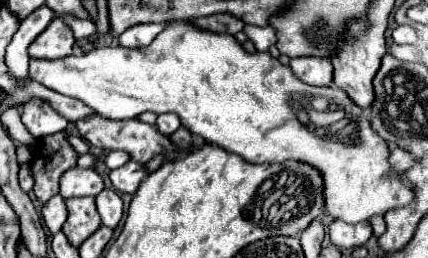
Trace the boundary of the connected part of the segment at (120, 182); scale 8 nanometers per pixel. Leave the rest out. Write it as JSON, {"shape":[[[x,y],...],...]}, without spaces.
{"shape":[[[130,160],[128,164],[124,164],[122,168],[110,172],[110,180],[112,180],[114,188],[116,188],[118,192],[128,192],[128,194],[134,194],[136,188],[140,186],[140,182],[142,182],[146,176],[148,176],[146,166],[142,166],[142,164],[138,164],[138,162],[132,162],[132,160]]]}

